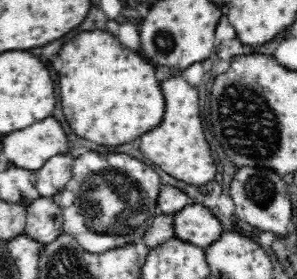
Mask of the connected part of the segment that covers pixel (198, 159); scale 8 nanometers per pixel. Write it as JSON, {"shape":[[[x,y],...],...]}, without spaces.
{"shape":[[[171,77],[161,83],[165,95],[165,119],[155,129],[141,137],[141,151],[147,159],[159,165],[165,173],[179,181],[203,185],[215,177],[215,161],[211,157],[209,145],[205,141],[205,131],[199,115],[199,97],[197,89],[193,89],[183,77]]]}

